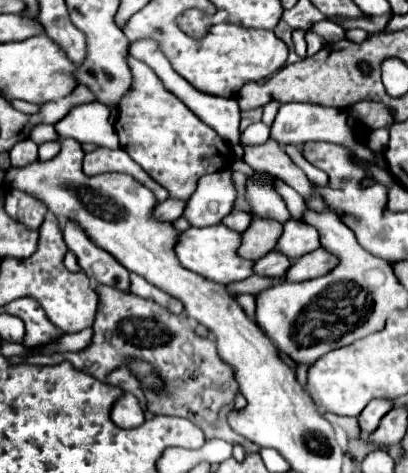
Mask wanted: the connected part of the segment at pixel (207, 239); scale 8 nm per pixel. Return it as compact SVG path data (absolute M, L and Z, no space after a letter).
M215 224L215 226L207 226L207 228L189 228L179 234L177 244L175 244L175 254L183 268L187 268L195 274L201 274L207 280L215 280L219 284L231 284L235 280L243 280L253 274L253 270L251 270L253 262L237 256L239 238L241 238L239 232L229 230L223 224Z

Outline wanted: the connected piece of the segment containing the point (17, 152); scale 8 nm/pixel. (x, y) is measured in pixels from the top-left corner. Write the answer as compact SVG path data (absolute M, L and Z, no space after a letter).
M27 138L11 148L11 166L27 166L37 160L37 144Z

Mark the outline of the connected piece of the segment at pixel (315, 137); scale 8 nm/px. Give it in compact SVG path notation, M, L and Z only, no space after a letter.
M283 104L279 108L279 114L271 126L271 138L275 138L275 142L279 142L281 146L301 146L307 142L331 142L331 144L339 144L339 146L347 146L347 150L355 152L359 158L375 162L381 168L387 168L383 160L375 160L373 152L359 140L355 140L355 132L347 124L349 110L337 110L337 108L329 108L325 106L317 106L317 104Z

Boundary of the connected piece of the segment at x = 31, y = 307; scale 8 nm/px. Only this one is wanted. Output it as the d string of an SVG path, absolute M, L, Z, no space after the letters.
M19 298L11 304L7 304L3 308L3 312L7 314L13 314L13 316L19 316L23 322L25 322L25 338L23 338L23 344L25 346L41 346L41 344L47 344L55 338L59 338L63 332L57 330L45 316L43 308L39 306L37 300L33 298Z

